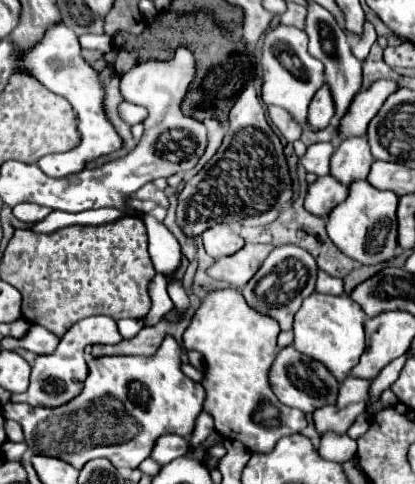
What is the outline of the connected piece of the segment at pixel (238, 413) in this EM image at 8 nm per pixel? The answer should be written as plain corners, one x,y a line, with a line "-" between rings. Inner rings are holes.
233,288
211,292
201,302
201,306
191,318
189,328
183,334
185,350
197,350
205,356
207,368
203,386
207,398
203,408
211,412
211,416
215,418
215,430
227,440
241,440
251,452
261,452
261,454
271,452
271,448
277,444
279,438
301,432
307,426
307,416
297,408
281,404
269,388
269,370
277,352
277,336
279,336
279,324
273,318
263,316
253,308
249,308
241,292

